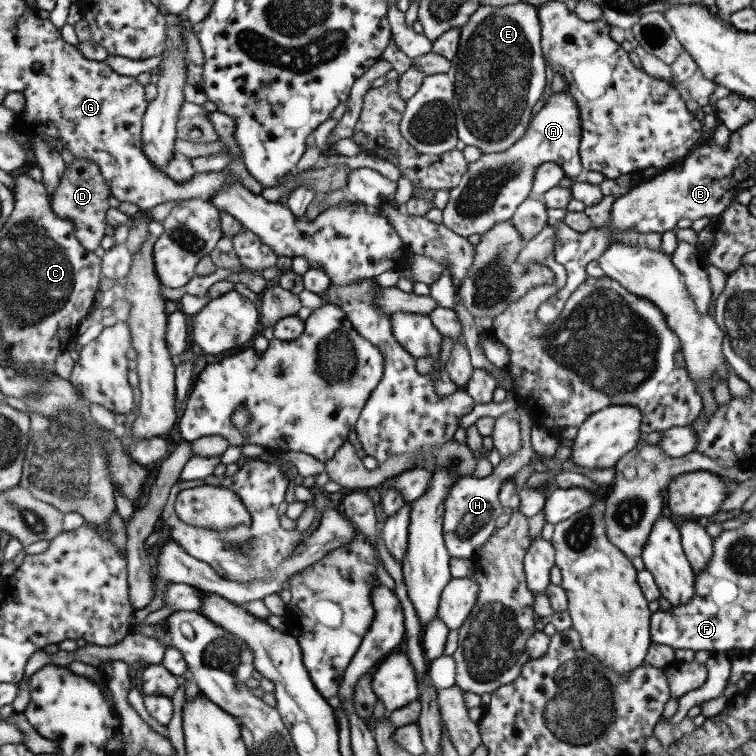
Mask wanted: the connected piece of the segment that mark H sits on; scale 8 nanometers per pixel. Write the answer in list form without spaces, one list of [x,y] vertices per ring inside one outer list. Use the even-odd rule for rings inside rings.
[[[518,405],[514,412],[518,415],[522,448],[515,455],[503,458],[497,465],[493,466],[492,473],[484,478],[459,476],[450,489],[447,498],[445,498],[441,532],[450,558],[474,559],[479,546],[491,536],[495,526],[495,519],[505,512],[505,508],[498,501],[498,491],[501,489],[502,482],[512,478],[521,468],[527,465],[533,464],[537,467],[540,465],[540,457],[535,456],[529,445],[530,429],[533,425],[527,411],[525,407]]]

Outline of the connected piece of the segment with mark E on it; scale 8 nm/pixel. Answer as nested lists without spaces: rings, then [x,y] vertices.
[[[518,3],[518,4],[509,4],[505,7],[478,7],[471,17],[467,20],[466,24],[463,24],[463,27],[459,28],[459,42],[456,48],[456,52],[453,55],[453,58],[450,60],[450,67],[447,70],[446,76],[449,78],[451,85],[453,86],[453,102],[452,104],[456,108],[458,117],[455,119],[455,132],[456,139],[461,140],[463,144],[473,147],[477,147],[481,151],[481,155],[487,153],[504,151],[509,148],[509,145],[513,144],[527,128],[528,121],[530,120],[531,108],[533,104],[539,100],[543,93],[545,86],[545,64],[543,63],[543,55],[540,50],[540,27],[537,19],[537,8],[530,6],[529,4]]]

